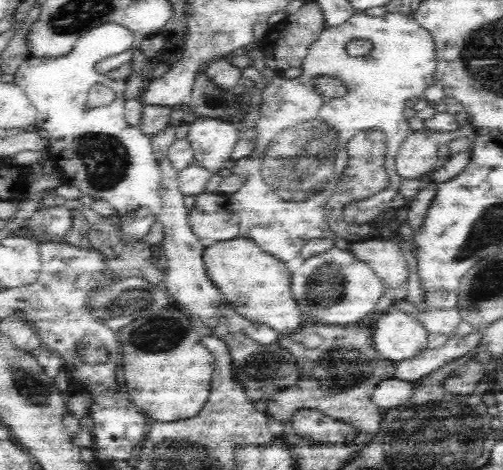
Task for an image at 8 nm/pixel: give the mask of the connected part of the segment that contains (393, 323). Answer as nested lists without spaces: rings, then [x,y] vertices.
[[[392,306],[385,313],[376,315],[372,320],[375,320],[375,324],[369,324],[367,332],[369,332],[369,338],[374,342],[379,356],[383,356],[391,362],[401,362],[401,360],[406,361],[417,356],[427,348],[428,332],[419,320],[410,317],[403,310]]]

